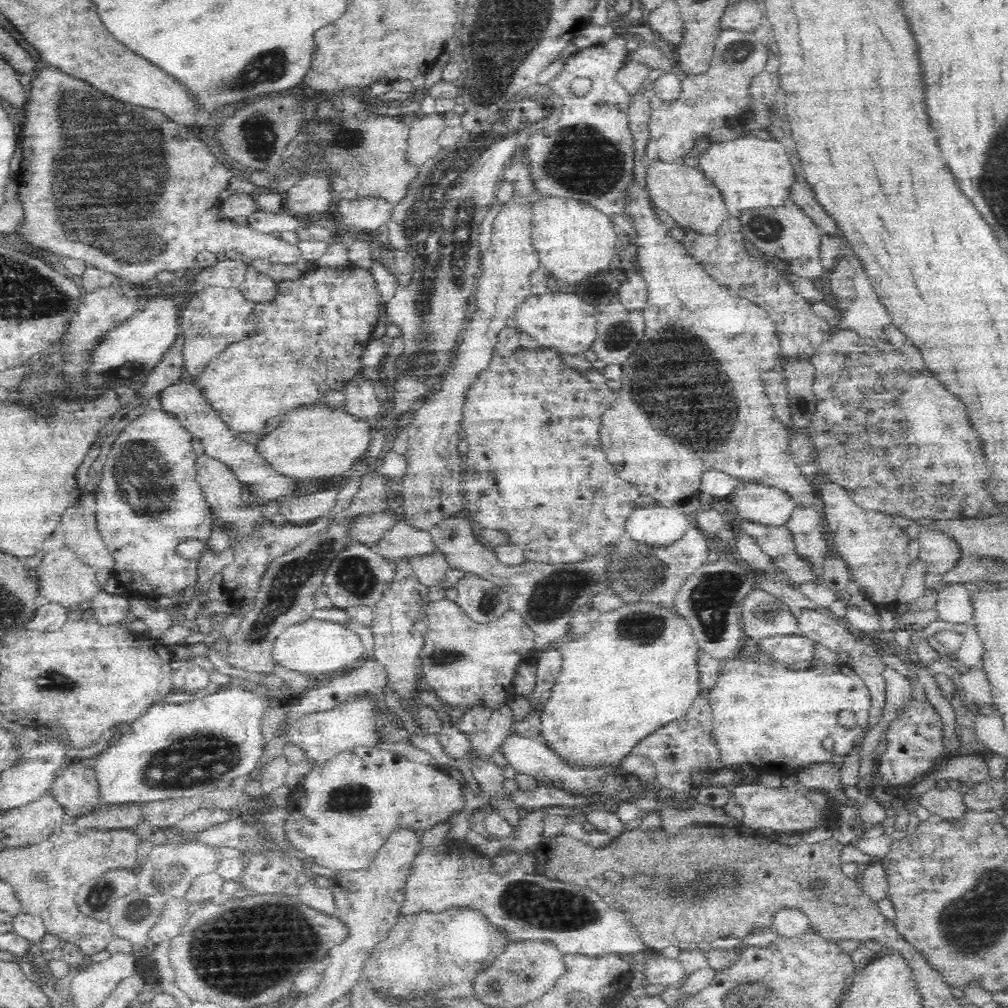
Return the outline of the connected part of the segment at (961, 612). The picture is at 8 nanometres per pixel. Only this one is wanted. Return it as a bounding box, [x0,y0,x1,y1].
[935,583,973,624]

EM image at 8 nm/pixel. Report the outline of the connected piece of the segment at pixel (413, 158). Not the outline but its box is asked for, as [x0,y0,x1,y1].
[405,113,449,166]

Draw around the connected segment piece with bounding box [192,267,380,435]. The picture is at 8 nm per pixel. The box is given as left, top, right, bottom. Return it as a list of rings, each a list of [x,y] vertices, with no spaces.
[[[357,267],[351,272],[344,273],[334,273],[333,271],[313,268],[313,270],[308,270],[306,274],[303,274],[296,280],[280,282],[277,285],[276,302],[274,304],[264,306],[264,304],[258,303],[256,312],[260,312],[259,320],[262,322],[260,336],[258,338],[252,338],[252,340],[246,340],[246,342],[238,342],[238,344],[228,346],[216,360],[212,360],[212,364],[207,364],[208,368],[205,368],[204,372],[200,373],[200,376],[192,379],[202,391],[208,404],[217,412],[222,422],[228,427],[230,433],[234,435],[238,435],[240,432],[259,433],[264,428],[264,422],[268,422],[272,416],[282,414],[282,412],[288,412],[288,410],[298,408],[298,406],[304,406],[304,404],[310,404],[316,398],[322,398],[326,392],[345,390],[346,384],[362,370],[361,356],[372,339],[371,328],[374,322],[376,322],[378,314],[380,314],[380,308],[378,308],[379,294],[376,290],[375,283],[370,271]]]

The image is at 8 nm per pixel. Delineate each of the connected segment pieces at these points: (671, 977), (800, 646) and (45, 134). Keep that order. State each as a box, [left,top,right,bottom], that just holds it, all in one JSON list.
[[644,955,687,986],[756,635,814,665],[10,65,303,284]]

